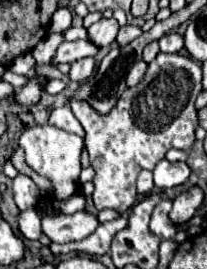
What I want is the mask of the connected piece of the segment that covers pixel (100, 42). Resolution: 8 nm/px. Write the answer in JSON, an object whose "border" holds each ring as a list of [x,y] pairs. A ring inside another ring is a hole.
{"border":[[[114,17],[110,19],[100,19],[98,23],[88,27],[88,37],[90,41],[94,41],[98,47],[108,47],[110,43],[114,43],[116,35],[118,35],[118,21]]]}

